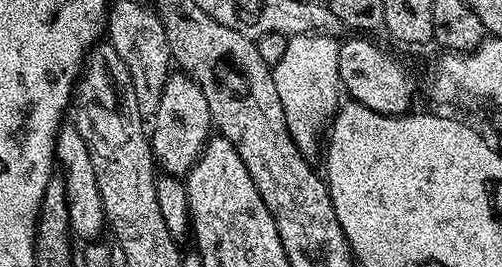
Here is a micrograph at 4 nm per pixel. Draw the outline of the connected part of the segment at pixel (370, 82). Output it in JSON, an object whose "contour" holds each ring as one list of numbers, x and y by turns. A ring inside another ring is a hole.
{"contour":[[362,34,351,35,351,40,343,39,338,45,338,69,340,70,340,78,342,79,341,87,346,88,349,99,360,102,364,106,368,106,368,110,379,112,385,116,401,116,411,111,410,103,414,100,414,84,410,81,410,76,406,73,406,68,393,56,390,52,385,52,378,44,373,44]]}

